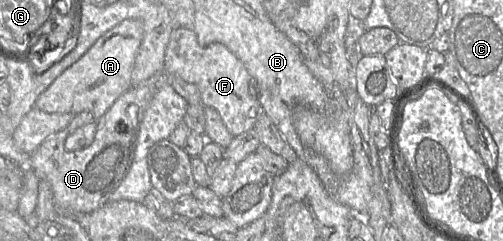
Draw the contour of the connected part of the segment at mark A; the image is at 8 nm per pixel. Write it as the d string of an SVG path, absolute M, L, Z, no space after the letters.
M136 19L123 20L117 26L115 26L114 28L106 32L103 36L101 36L78 61L76 61L74 64L68 67L63 73L61 73L52 82L52 84L38 97L35 103L35 107L47 113L67 113L72 115L76 115L83 111L90 111L94 116L94 121L91 125L91 129L89 129L88 131L90 132L90 134L92 134L93 132L93 136L94 136L96 131L96 124L95 124L96 120L102 117L108 111L108 109L113 105L113 103L116 101L117 98L119 98L124 92L126 92L128 89L132 87L132 71L135 63L135 58L139 50L139 47L141 45L142 39L143 39L142 23Z

